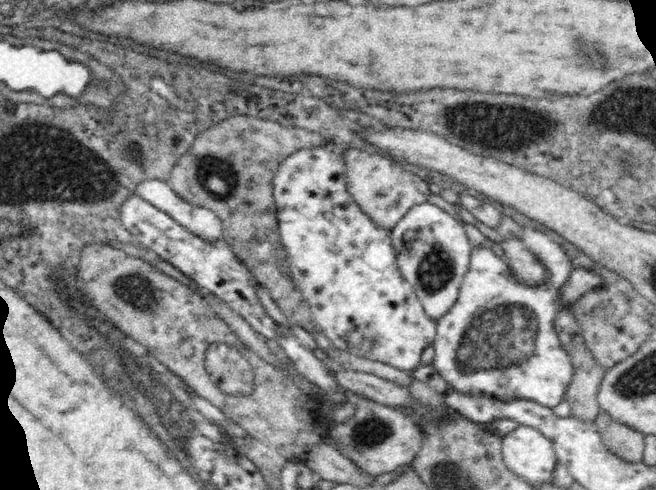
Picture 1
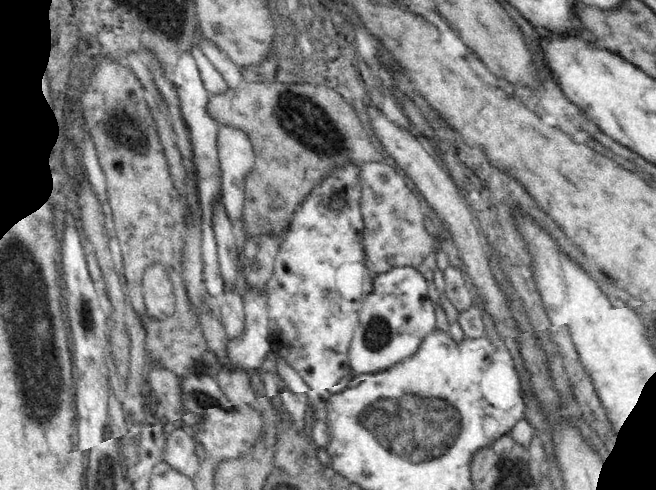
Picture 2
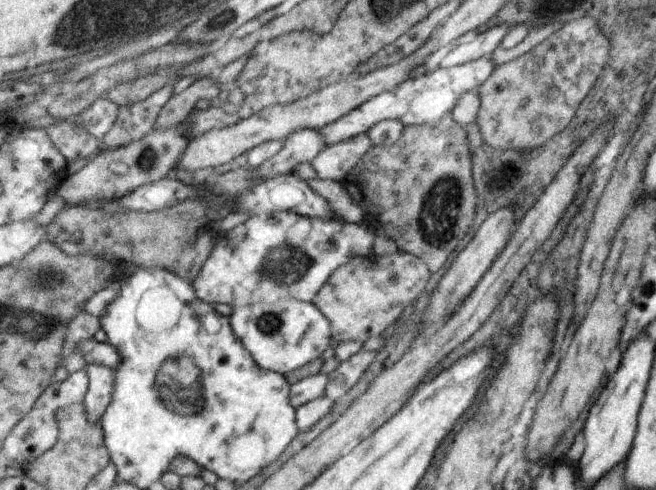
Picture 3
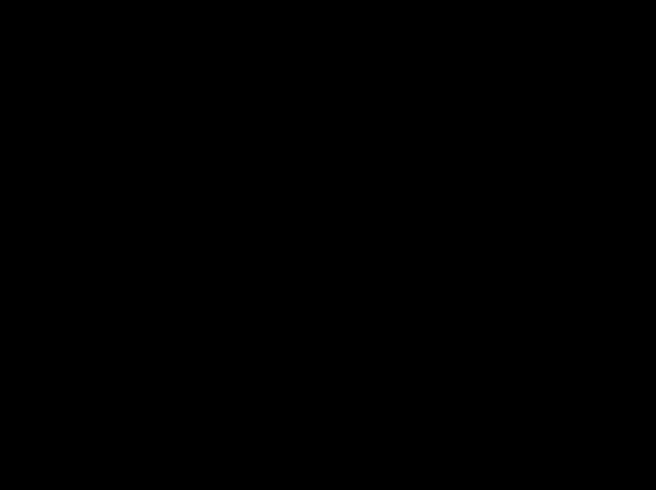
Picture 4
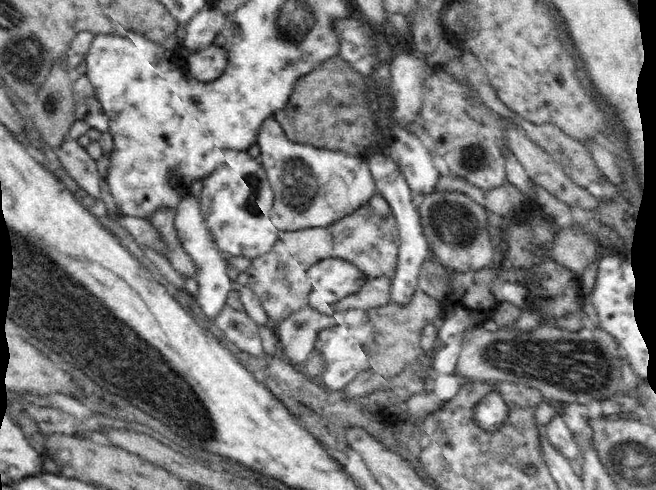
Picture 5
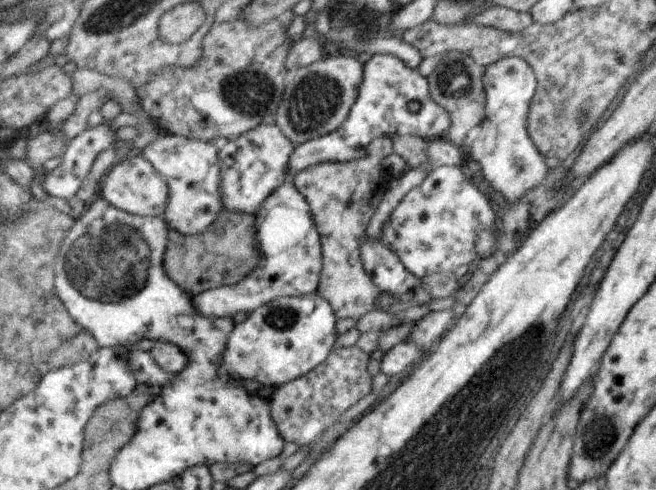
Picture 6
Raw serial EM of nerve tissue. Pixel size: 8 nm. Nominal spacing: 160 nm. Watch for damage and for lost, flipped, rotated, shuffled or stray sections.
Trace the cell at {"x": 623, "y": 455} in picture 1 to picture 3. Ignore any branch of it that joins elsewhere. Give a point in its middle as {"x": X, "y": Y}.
{"x": 82, "y": 453}

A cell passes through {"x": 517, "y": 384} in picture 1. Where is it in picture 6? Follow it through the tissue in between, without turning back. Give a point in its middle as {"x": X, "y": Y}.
{"x": 111, "y": 273}

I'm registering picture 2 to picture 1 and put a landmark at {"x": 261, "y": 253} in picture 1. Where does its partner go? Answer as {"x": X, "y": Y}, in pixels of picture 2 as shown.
{"x": 265, "y": 211}

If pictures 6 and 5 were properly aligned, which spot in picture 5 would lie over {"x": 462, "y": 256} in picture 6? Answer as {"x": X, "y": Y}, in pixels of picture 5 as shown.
{"x": 324, "y": 385}

